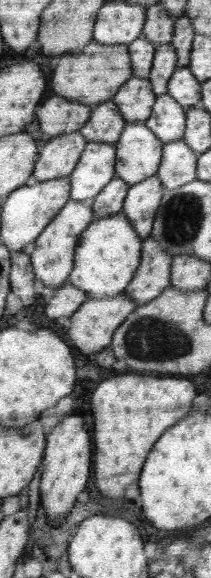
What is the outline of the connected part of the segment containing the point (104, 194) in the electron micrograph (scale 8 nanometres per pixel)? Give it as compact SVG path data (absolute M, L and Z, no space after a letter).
M118 176L93 198L92 208L95 219L103 219L121 212L130 185Z

